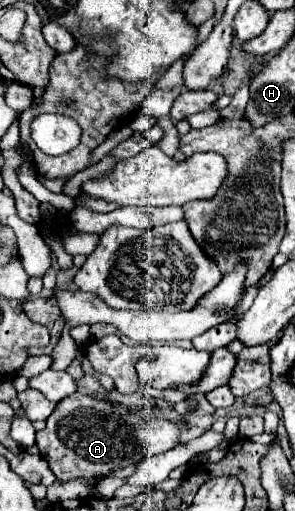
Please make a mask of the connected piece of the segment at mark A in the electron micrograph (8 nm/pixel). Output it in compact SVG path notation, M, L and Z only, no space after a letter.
M82 392L62 398L46 420L46 428L36 432L36 446L40 448L42 458L46 458L56 478L64 482L74 478L98 482L110 470L138 464L144 458L172 450L178 444L178 426L166 420L158 408L148 404L136 412L124 404L96 400Z

